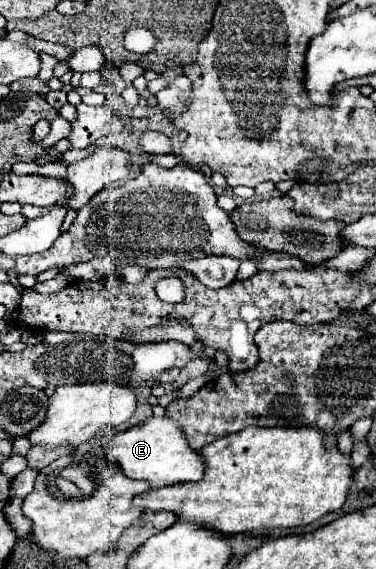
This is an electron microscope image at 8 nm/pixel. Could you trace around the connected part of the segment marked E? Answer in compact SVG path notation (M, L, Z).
M149 417L147 421L117 433L113 437L113 447L109 449L105 439L105 451L115 457L127 477L149 481L151 487L163 487L171 483L187 483L199 481L203 477L203 457L199 451L191 449L187 437L175 419L169 417Z

